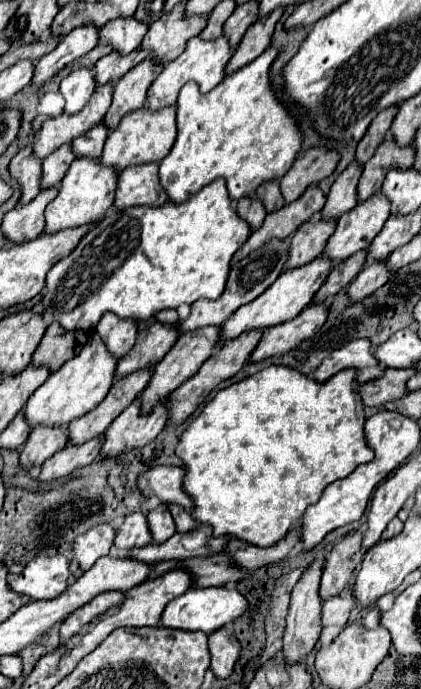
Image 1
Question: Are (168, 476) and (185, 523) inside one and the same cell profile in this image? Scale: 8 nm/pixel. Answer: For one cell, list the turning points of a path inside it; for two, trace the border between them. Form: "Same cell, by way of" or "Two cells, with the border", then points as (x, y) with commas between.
Two cells, with the border (168, 505), (181, 505), (183, 506), (183, 508), (185, 508), (185, 510), (188, 510), (191, 513)

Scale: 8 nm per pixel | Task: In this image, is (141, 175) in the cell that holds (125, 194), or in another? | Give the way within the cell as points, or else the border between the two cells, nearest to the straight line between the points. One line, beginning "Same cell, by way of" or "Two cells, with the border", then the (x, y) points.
Same cell, by way of (125, 189)

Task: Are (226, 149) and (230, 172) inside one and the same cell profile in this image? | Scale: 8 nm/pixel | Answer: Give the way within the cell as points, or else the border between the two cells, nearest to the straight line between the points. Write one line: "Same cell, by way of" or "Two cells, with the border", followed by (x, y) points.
Same cell, by way of (226, 161)

